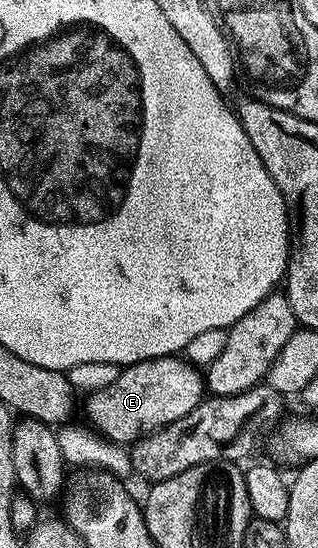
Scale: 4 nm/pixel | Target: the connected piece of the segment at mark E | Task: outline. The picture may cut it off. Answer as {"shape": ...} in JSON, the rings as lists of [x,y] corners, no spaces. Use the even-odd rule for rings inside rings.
{"shape":[[[183,357],[151,358],[145,362],[135,362],[133,366],[125,366],[109,386],[96,390],[88,398],[88,418],[92,421],[91,429],[101,438],[121,444],[135,443],[136,439],[170,424],[174,420],[182,420],[186,412],[194,412],[194,408],[206,397],[206,378],[192,366],[183,362]]]}

